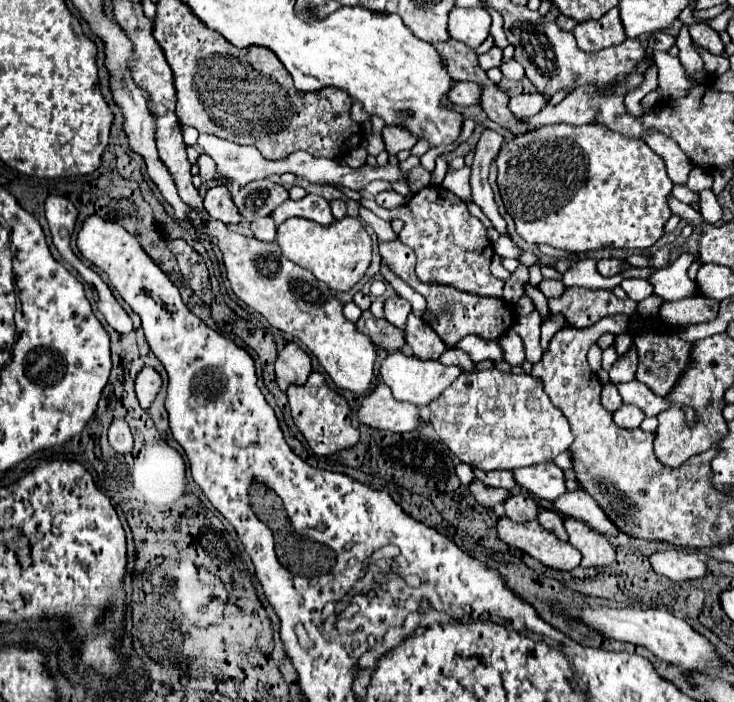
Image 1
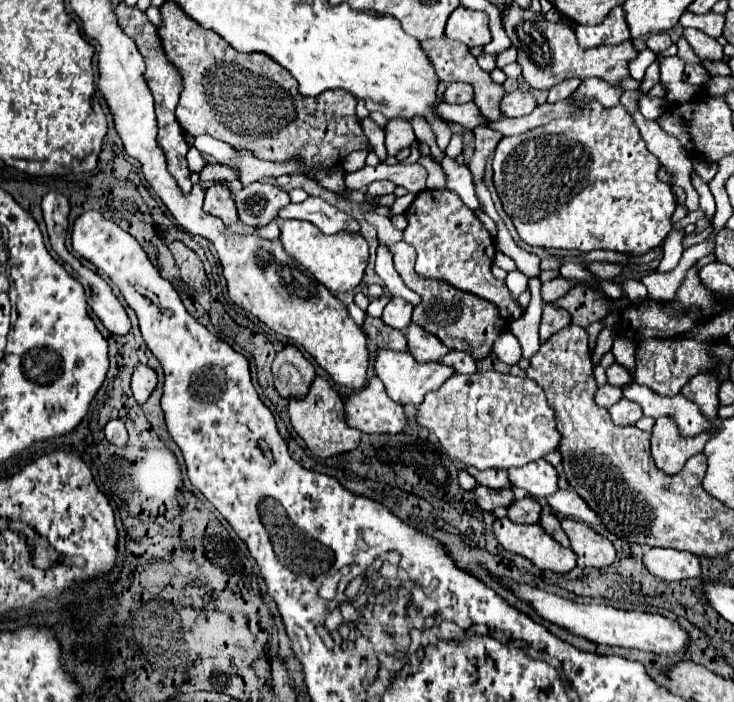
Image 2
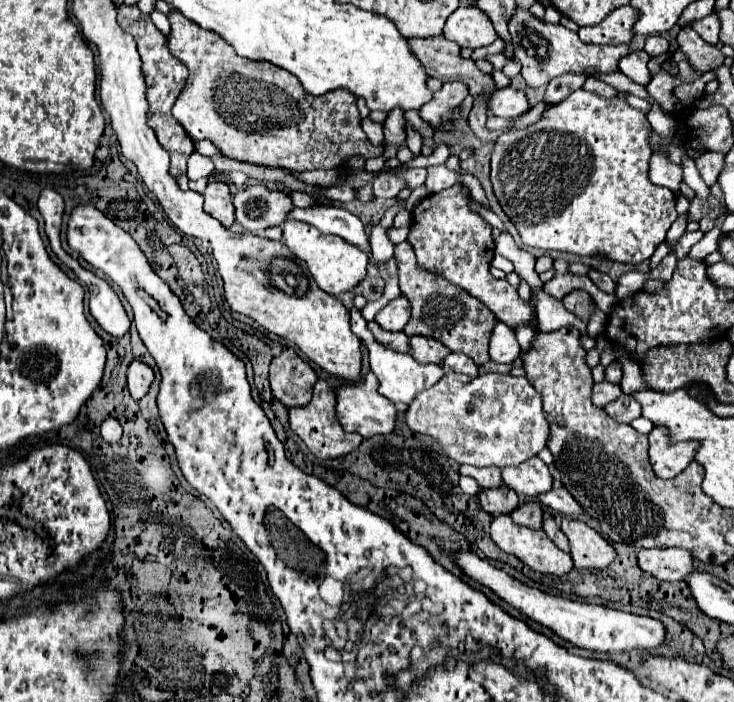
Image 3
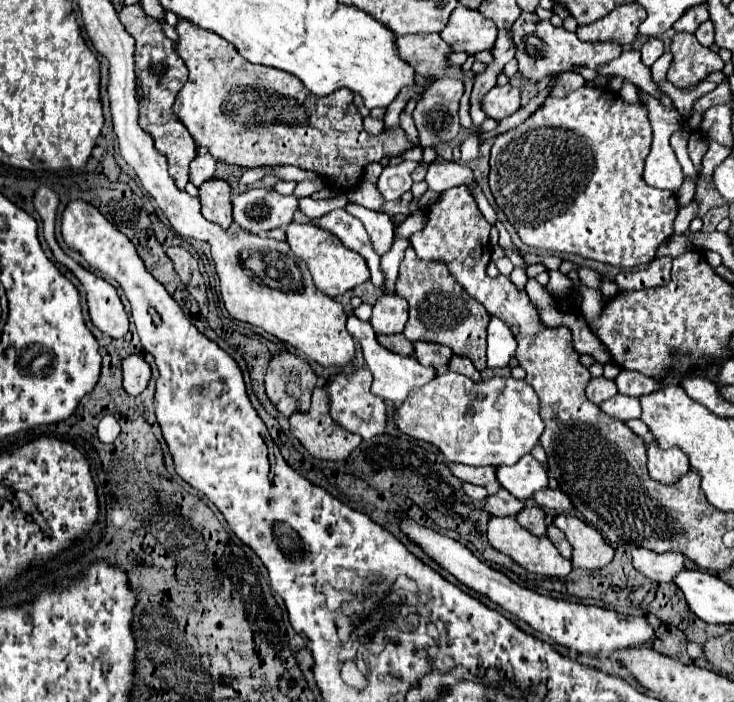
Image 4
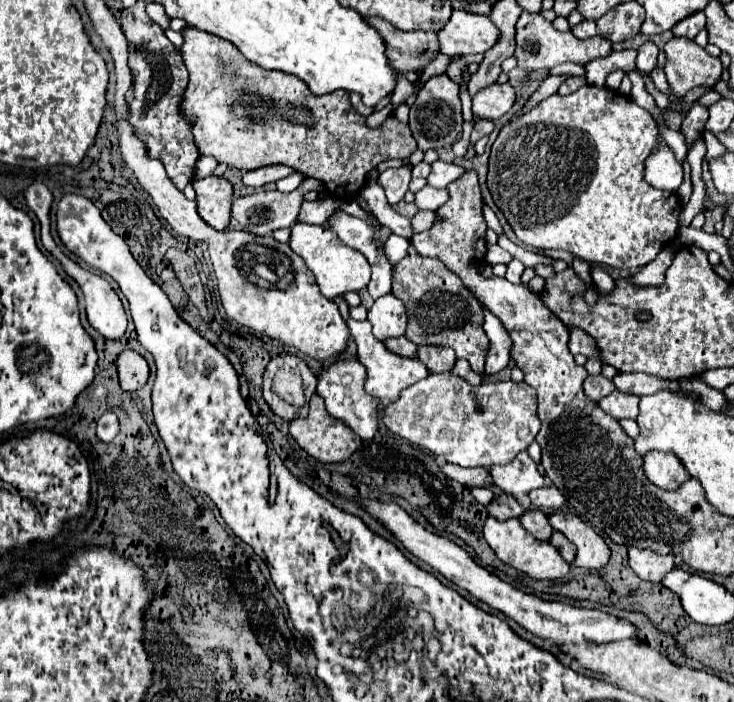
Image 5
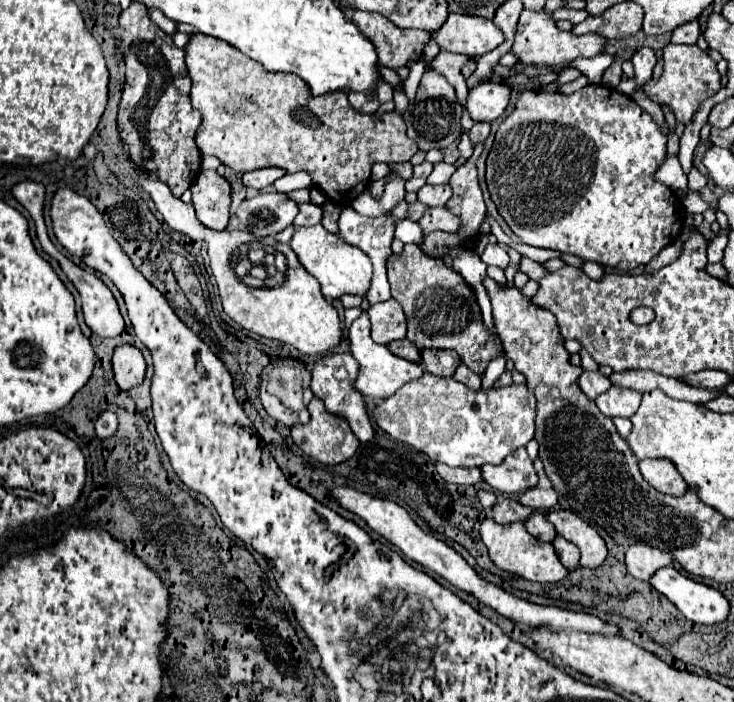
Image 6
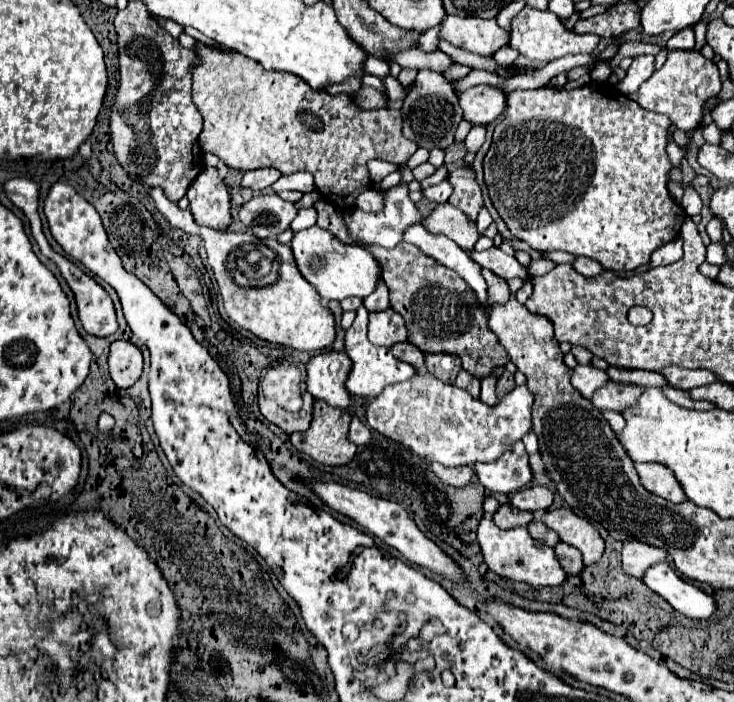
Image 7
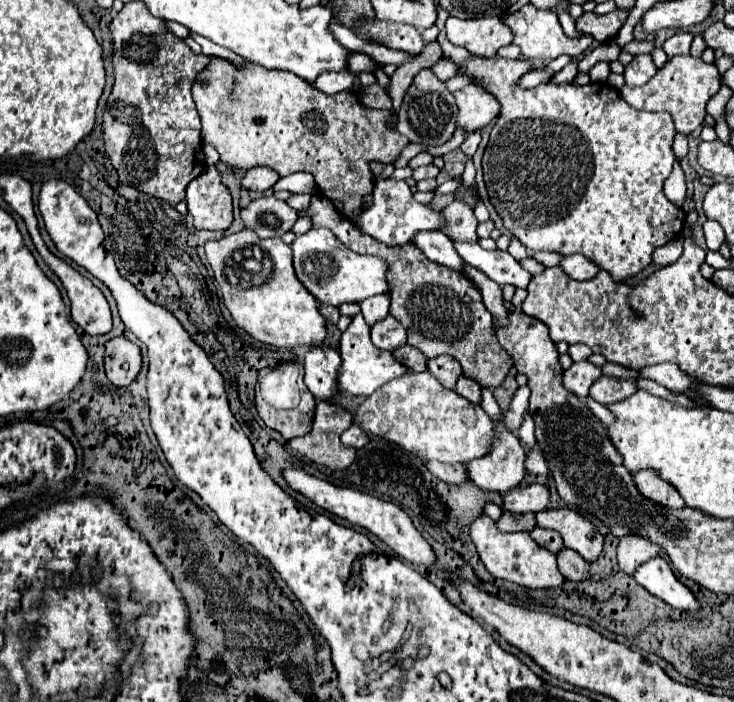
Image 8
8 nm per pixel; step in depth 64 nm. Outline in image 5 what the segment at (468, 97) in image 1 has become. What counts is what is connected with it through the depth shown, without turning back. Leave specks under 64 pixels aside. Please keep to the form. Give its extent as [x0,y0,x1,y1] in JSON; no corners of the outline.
[408,74,462,152]

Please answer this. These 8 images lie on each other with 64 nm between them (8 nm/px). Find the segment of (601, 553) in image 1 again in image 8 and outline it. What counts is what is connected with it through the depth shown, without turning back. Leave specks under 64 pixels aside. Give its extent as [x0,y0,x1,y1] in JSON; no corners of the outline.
[536,510,602,564]

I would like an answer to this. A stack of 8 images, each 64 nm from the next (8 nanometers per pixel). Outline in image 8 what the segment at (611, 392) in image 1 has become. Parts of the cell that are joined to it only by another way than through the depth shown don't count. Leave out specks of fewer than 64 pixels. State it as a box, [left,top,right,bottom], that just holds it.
[562,360,602,400]

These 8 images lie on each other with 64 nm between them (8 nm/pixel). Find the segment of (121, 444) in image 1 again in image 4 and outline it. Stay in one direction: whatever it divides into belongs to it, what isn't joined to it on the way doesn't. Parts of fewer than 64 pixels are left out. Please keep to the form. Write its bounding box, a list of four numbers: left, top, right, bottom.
[98,416,120,442]

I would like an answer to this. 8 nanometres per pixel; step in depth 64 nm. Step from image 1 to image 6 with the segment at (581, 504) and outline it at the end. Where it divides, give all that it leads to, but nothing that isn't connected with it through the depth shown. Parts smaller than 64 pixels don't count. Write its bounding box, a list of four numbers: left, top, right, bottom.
[516,486,558,510]

